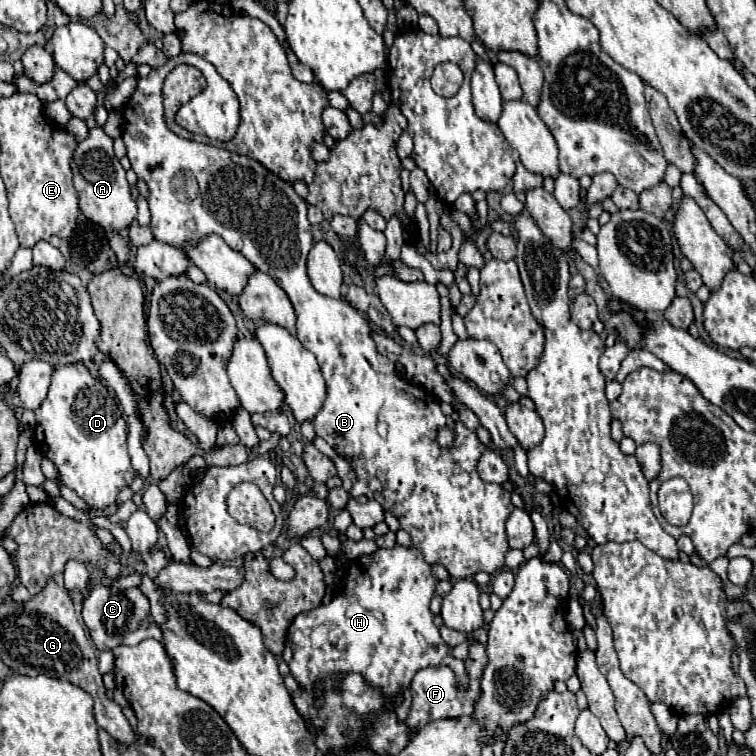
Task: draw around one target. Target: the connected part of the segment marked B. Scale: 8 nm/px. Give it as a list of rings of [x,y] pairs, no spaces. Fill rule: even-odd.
[[[180,53],[178,57],[168,59],[162,67],[152,69],[148,77],[138,77],[136,91],[122,107],[124,115],[124,131],[122,139],[128,149],[128,159],[132,163],[134,173],[148,185],[148,205],[152,213],[150,231],[156,241],[172,245],[176,249],[184,249],[184,245],[198,245],[204,237],[216,233],[220,235],[232,249],[240,251],[258,271],[268,273],[284,293],[290,297],[298,323],[296,323],[296,337],[304,347],[308,347],[324,373],[326,379],[326,399],[322,409],[314,419],[316,435],[328,441],[334,451],[344,457],[358,475],[350,495],[360,497],[366,495],[370,499],[378,499],[386,511],[392,511],[400,521],[400,527],[410,535],[412,545],[422,553],[424,561],[434,565],[442,563],[448,573],[456,579],[472,579],[476,571],[494,573],[504,565],[504,555],[508,551],[504,523],[512,513],[514,505],[510,501],[510,493],[494,483],[484,483],[476,473],[476,463],[486,447],[478,441],[476,433],[469,430],[461,421],[452,427],[450,419],[440,411],[440,403],[434,395],[426,395],[420,387],[408,383],[400,375],[396,375],[394,363],[376,351],[376,343],[372,341],[372,329],[364,315],[356,311],[344,299],[332,299],[320,295],[312,283],[308,285],[306,275],[306,255],[312,247],[312,231],[306,219],[306,201],[300,199],[294,187],[272,171],[268,171],[258,161],[238,155],[226,149],[218,149],[206,143],[196,143],[174,135],[164,121],[164,107],[162,107],[162,83],[166,75],[176,67],[174,63],[188,63],[198,67],[206,77],[214,77],[220,81],[220,93],[226,93],[226,99],[236,103],[236,93],[232,91],[230,83],[220,77],[216,67],[194,53]],[[450,427],[454,431],[454,442],[450,447],[438,445],[438,429]],[[466,471],[470,481],[466,487],[454,487],[450,483],[452,475]],[[378,479],[382,489],[376,497],[368,489],[368,481]]]

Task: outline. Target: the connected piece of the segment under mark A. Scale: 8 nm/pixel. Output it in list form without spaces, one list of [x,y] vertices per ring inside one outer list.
[[[92,127],[88,137],[78,141],[72,161],[72,183],[80,199],[80,211],[88,221],[100,225],[106,233],[122,231],[136,219],[136,201],[130,193],[126,181],[126,171],[122,169],[118,157],[114,155],[114,141],[108,137],[102,127]]]

